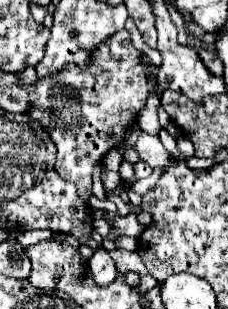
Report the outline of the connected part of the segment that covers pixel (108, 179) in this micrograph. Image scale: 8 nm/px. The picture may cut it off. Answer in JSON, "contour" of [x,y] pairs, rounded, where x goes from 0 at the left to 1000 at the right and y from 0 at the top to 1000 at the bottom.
{"contour":[[[452,547],[443,586],[452,586],[452,605],[461,605],[461,638],[478,638],[478,625],[487,625],[487,618],[522,612],[531,573],[522,573],[522,560],[513,560],[513,553],[469,553],[469,547]]]}

